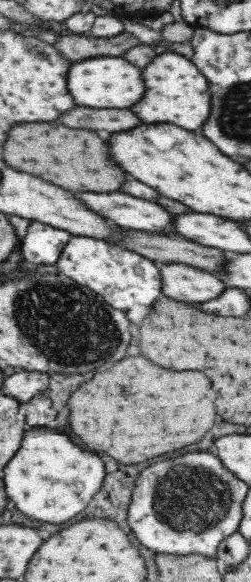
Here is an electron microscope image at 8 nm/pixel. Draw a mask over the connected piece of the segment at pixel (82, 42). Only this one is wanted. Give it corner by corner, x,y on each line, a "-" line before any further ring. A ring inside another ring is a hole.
127,31
109,38
97,38
89,34
59,34
56,47
74,61
84,61
90,57
118,57
124,55
128,49
143,44
134,33

